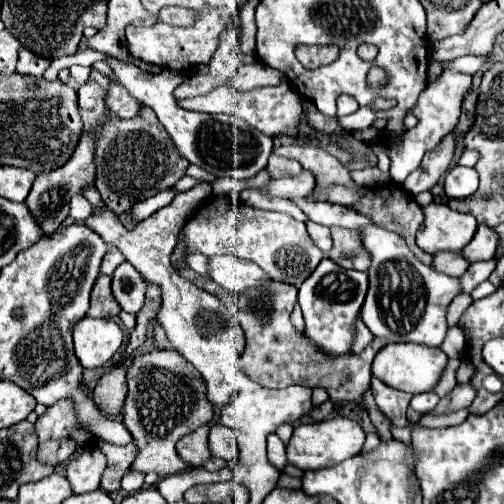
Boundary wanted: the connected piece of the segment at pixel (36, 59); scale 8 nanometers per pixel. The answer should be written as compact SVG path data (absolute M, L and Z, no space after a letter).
M19 48L19 62L17 62L17 72L19 74L29 74L35 78L41 78L43 72L49 68L51 60L43 60L43 56L35 56L35 52L27 48Z

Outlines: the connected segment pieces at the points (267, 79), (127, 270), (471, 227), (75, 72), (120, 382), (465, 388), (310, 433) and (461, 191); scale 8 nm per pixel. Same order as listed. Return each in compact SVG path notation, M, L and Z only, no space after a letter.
M263 62L257 64L249 64L249 66L239 66L237 76L233 80L231 86L235 86L237 90L253 90L257 86L277 86L281 84L283 74Z
M123 262L113 274L113 296L117 298L121 310L137 314L139 308L143 308L145 292L145 280L139 278L139 272L131 262Z
M433 202L423 208L425 222L417 232L417 246L427 254L441 250L457 252L473 240L477 220L471 214L455 212L447 204Z
M71 66L69 70L71 70L69 86L73 86L73 88L83 86L87 82L87 78L89 78L89 72L91 72L91 68L85 68L85 66Z
M131 360L111 368L109 372L105 372L101 376L99 384L95 386L93 402L101 412L107 412L107 416L115 416L115 412L119 412L125 402L125 396L127 396L125 374L127 374L129 364L131 364Z
M457 384L447 396L445 400L439 400L439 404L433 408L435 414L447 414L447 412L455 412L461 408L467 408L475 398L475 388L471 384Z
M331 418L323 422L313 422L313 424L301 424L293 430L293 436L287 444L287 460L301 468L301 470L321 470L321 468L333 468L335 464L357 456L363 448L365 442L365 432L363 428L349 418Z
M455 166L445 176L445 194L449 198L467 198L477 192L477 186L479 186L479 176L475 168Z

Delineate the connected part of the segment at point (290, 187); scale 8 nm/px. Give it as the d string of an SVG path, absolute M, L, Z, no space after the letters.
M301 170L299 176L273 180L265 192L269 196L285 198L285 196L307 196L313 188L315 188L315 174L311 170Z

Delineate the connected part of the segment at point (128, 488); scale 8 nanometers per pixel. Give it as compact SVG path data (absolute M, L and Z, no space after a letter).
M129 472L129 474L125 474L123 476L123 480L121 480L121 490L123 492L127 492L127 494L133 494L133 492L137 492L137 490L141 490L143 488L143 474L139 474L139 472Z

